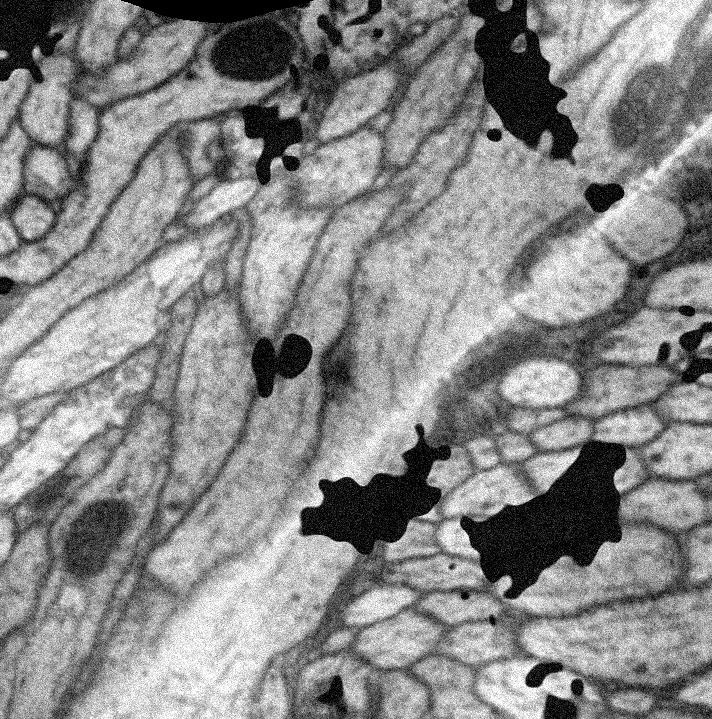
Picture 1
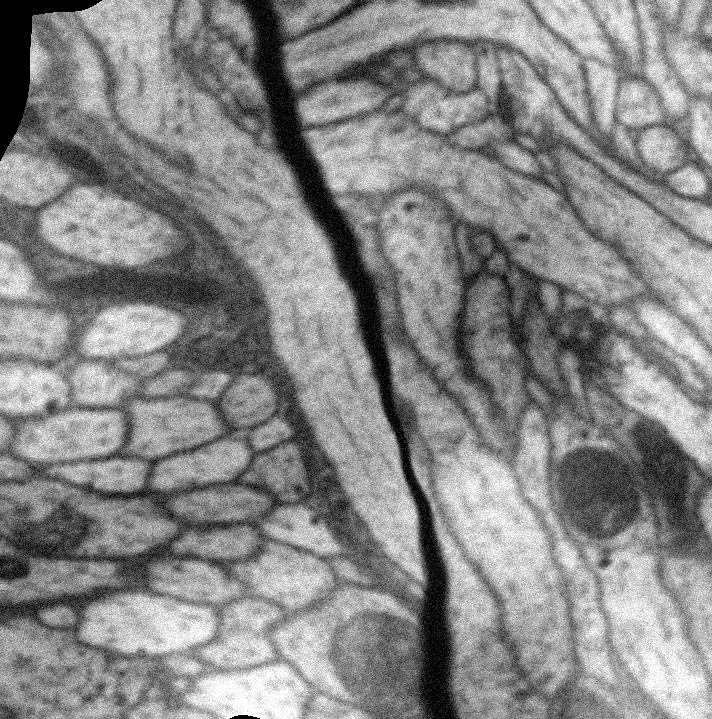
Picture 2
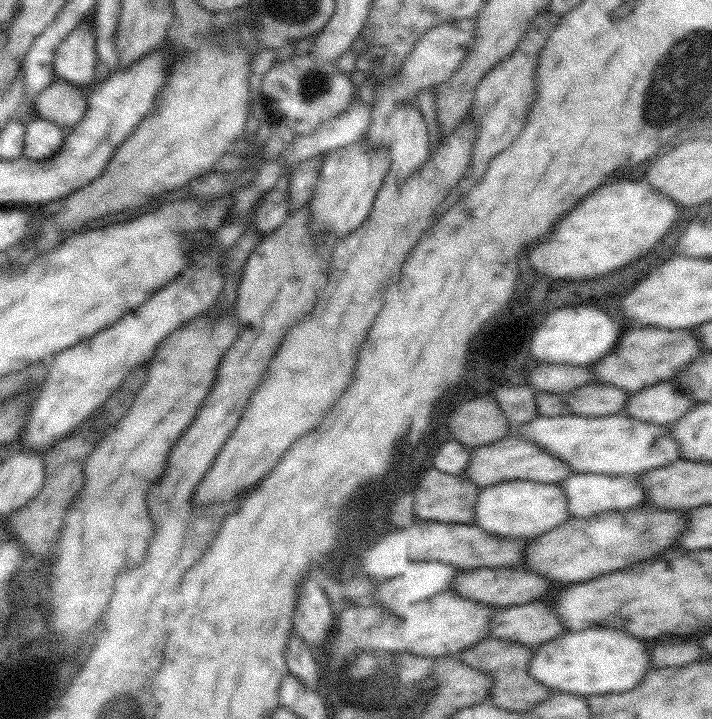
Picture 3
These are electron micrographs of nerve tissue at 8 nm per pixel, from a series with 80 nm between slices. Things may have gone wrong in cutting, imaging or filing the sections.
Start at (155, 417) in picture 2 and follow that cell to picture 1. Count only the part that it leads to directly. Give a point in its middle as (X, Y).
(497, 492)

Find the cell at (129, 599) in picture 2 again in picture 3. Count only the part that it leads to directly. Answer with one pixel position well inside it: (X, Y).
(600, 662)

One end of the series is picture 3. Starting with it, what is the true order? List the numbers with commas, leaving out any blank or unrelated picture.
3, 1, 2

